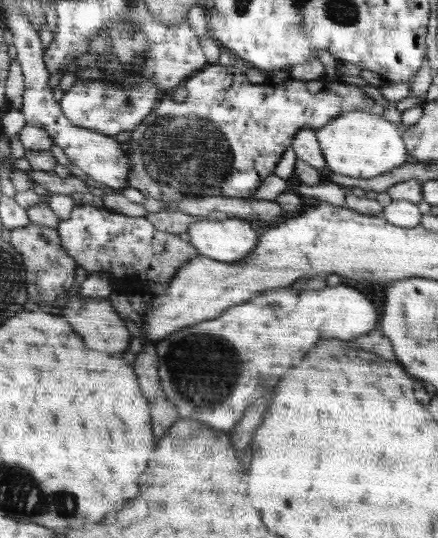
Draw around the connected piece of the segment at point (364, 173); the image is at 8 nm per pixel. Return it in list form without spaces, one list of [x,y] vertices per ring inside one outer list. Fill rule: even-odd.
[[[360,111],[342,114],[325,123],[325,127],[320,127],[315,134],[329,172],[348,177],[376,178],[408,161],[409,151],[406,151],[405,141],[402,141],[396,125],[382,116]]]

